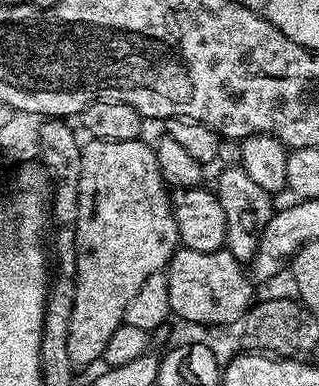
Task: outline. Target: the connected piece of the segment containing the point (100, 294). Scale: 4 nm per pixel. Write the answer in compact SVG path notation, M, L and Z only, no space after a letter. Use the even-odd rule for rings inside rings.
M92 138L86 141L81 144L79 214L75 225L77 285L71 310L71 326L67 326L67 351L77 370L104 357L111 334L115 334L115 330L119 330L119 326L125 323L127 306L134 300L135 294L139 294L143 282L147 282L151 274L164 272L179 247L171 192L161 176L154 145L144 144L141 138L127 142Z

